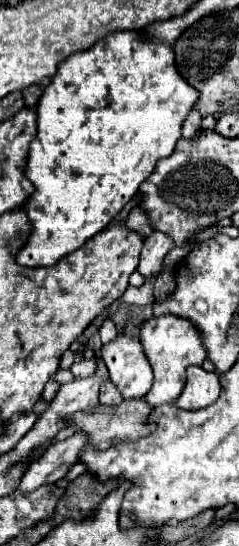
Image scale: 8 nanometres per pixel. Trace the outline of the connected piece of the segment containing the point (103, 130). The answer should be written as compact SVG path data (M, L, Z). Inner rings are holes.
M134 30L108 34L88 48L88 52L76 52L64 60L36 106L38 142L30 144L24 168L26 178L34 184L34 192L22 204L32 232L24 248L16 254L16 262L26 268L48 268L102 232L124 204L134 198L156 162L174 152L182 122L196 100L198 92L176 70L172 46L144 40Z

